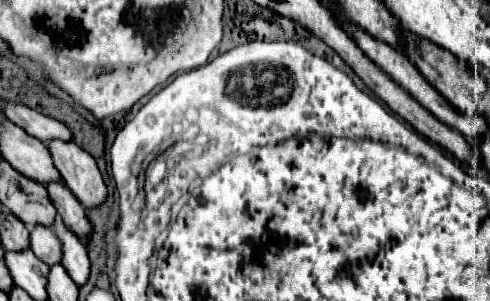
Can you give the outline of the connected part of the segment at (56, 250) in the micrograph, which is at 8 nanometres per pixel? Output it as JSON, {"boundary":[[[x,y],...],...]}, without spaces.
{"boundary":[[[35,226],[31,230],[31,250],[49,266],[61,264],[61,240],[57,238],[57,234],[53,234],[51,228]]]}

